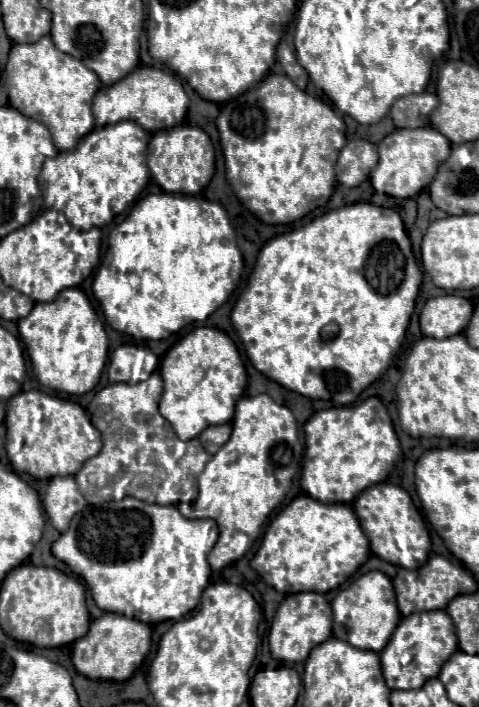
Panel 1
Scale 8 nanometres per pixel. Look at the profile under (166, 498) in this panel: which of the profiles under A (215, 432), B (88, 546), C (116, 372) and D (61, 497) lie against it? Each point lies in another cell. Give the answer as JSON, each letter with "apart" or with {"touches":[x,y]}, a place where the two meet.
{"A":{"touches":[204,447]},"B":{"touches":[134,497]},"C":{"touches":[134,383]},"D":{"touches":[79,489]}}

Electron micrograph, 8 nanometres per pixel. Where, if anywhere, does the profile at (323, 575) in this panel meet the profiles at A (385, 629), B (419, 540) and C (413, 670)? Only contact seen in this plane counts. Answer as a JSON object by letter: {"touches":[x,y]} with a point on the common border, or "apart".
{"A":{"touches":[346,583]},"B":{"touches":[361,528]},"C":"apart"}

